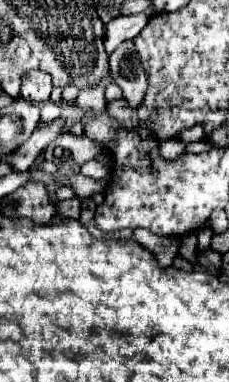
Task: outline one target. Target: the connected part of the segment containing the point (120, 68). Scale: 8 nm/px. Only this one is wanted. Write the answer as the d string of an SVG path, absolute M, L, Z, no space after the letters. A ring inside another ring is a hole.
M131 40L123 42L111 54L109 60L111 60L113 82L121 88L123 100L127 100L127 104L131 108L139 108L141 100L145 96L145 90L147 90L147 74L137 60L133 42Z

